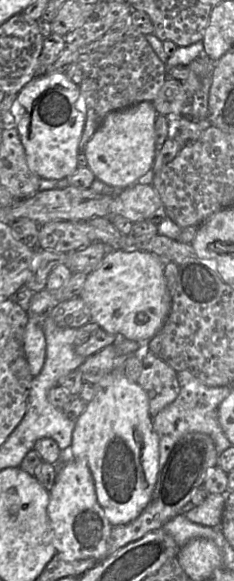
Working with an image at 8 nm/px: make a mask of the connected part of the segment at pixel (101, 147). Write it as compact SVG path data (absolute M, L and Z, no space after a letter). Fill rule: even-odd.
M151 101L109 113L87 143L84 155L88 168L100 181L120 191L135 183L151 184L157 154L155 120L158 112Z

